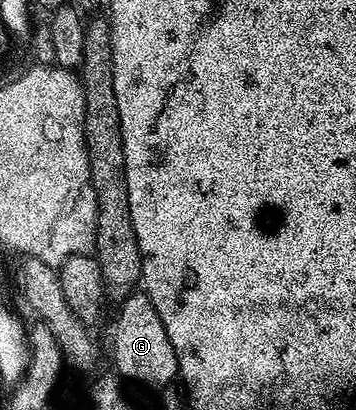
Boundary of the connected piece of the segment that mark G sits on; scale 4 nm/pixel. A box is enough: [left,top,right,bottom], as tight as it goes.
[113,292,178,387]

